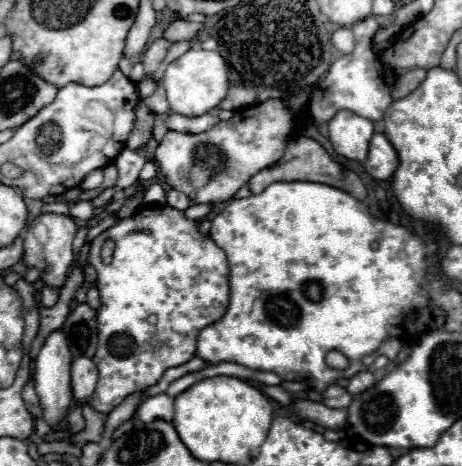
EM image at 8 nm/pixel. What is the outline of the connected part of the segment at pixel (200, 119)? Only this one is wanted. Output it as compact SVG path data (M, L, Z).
M208 112L208 114L202 114L202 116L182 116L182 114L168 114L166 116L166 128L168 130L174 130L174 132L188 132L188 134L194 134L194 132L202 132L206 128L210 128L214 122L218 122L218 116L214 112Z

